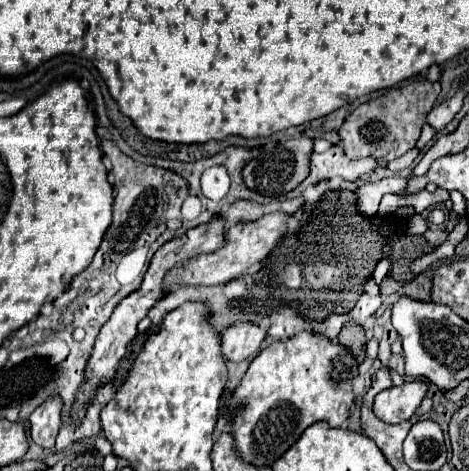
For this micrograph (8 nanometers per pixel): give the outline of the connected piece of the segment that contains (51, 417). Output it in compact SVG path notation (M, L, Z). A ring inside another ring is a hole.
M52 395L48 397L42 405L38 405L32 415L30 415L30 433L32 433L32 441L40 447L52 449L54 447L54 439L60 431L60 413L62 413L62 399L60 395Z

